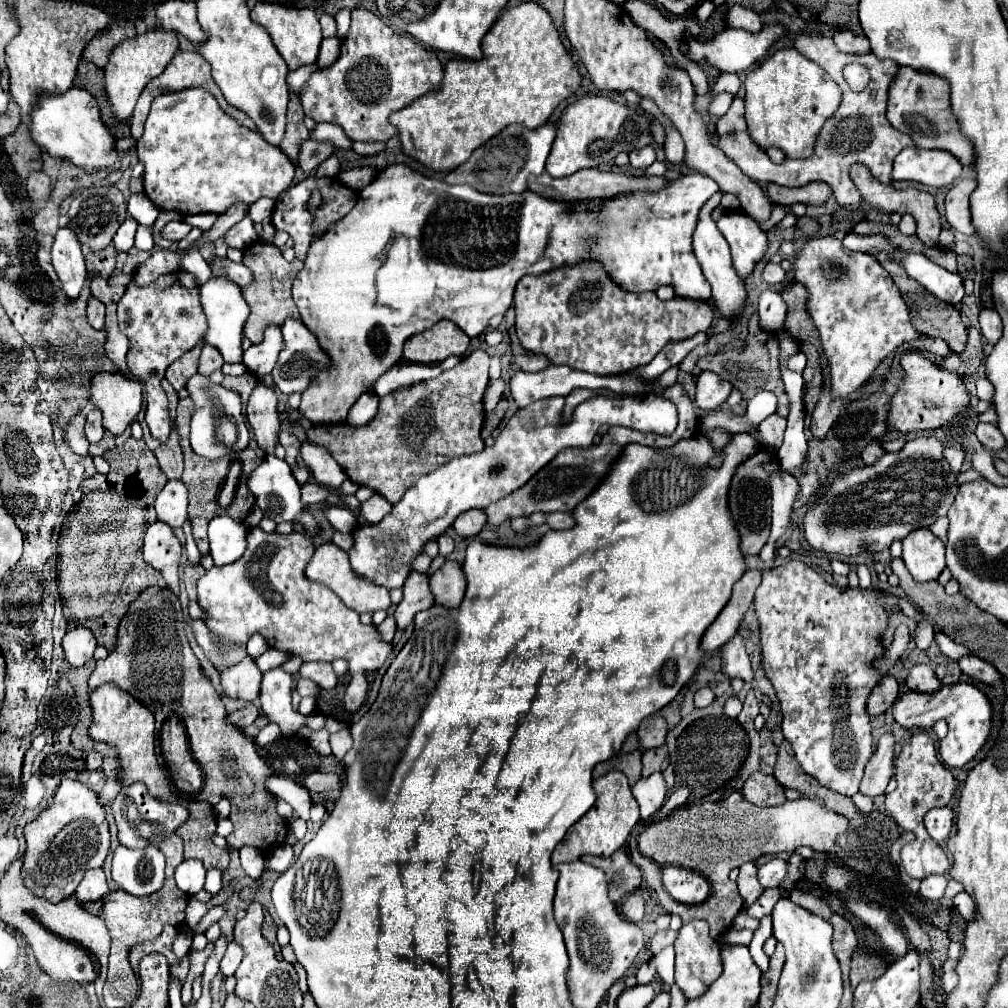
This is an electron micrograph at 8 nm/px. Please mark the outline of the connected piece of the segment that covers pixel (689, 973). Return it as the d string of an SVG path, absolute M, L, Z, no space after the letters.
M690 921L682 925L680 935L674 943L676 949L676 985L682 989L686 999L700 997L722 973L722 957L718 941L710 937L706 921Z

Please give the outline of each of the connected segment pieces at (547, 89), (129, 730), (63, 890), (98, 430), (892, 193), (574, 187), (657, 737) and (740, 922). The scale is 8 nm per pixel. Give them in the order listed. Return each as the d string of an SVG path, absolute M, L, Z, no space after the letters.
M520 3L506 9L484 35L482 49L484 57L480 61L452 59L444 69L444 81L440 87L428 91L424 97L390 117L390 121L400 129L404 153L434 171L452 171L456 165L462 165L474 149L512 123L520 123L530 129L544 125L552 111L580 87L582 75L576 61L566 51L550 13L538 3Z
M104 685L96 689L90 697L90 707L92 707L92 725L88 729L90 737L94 741L104 741L118 751L118 783L120 787L128 787L132 783L142 781L148 787L148 793L156 797L158 801L172 801L170 793L170 783L166 779L164 769L160 767L155 753L154 717L152 713L140 705L134 697L128 697L128 693L120 693L114 685Z
M64 777L54 793L52 805L48 805L36 821L24 825L24 839L26 839L26 851L24 851L24 865L22 865L22 881L24 885L36 895L50 903L58 903L62 899L68 899L84 873L92 867L102 867L104 859L110 849L110 833L108 833L108 821L104 817L104 809L96 799L96 793L88 789L84 783Z
M90 409L86 415L86 439L90 443L98 443L104 435L104 427L100 421L100 411L98 409Z
M854 163L850 167L850 179L854 181L854 185L858 187L862 199L874 207L878 207L880 211L884 213L910 213L914 219L916 219L916 225L918 225L918 239L928 245L928 247L934 247L938 245L938 235L940 235L940 213L936 209L936 203L934 203L934 197L930 193L924 193L924 191L918 191L918 189L902 189L902 191L896 191L892 185L884 185L880 183L878 179L872 177L872 173L868 171L866 165L862 163Z
M580 169L568 177L554 179L548 173L542 173L540 177L528 177L528 189L552 197L558 201L584 201L584 199L600 199L600 197L612 197L626 191L652 191L664 187L668 181L664 177L626 177L612 171L600 171L600 169Z
M660 715L646 717L642 721L642 725L638 727L638 737L640 737L642 749L660 747L666 739L666 733L668 733L668 723L664 717L660 717Z
M742 909L738 915L736 915L736 919L734 919L734 929L752 929L752 931L756 931L758 929L758 919L754 919L754 917L750 917L748 913L746 913L746 909Z

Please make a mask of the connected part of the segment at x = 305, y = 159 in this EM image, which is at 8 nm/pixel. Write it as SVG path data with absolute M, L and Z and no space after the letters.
M308 139L308 141L310 143L300 145L298 167L306 173L314 173L318 169L318 165L336 151L336 147L330 141L314 141L314 139Z

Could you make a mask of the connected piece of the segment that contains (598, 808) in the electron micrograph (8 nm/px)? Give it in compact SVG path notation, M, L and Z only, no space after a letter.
M610 771L598 779L592 781L594 791L598 793L596 803L592 805L592 809L570 829L568 837L556 845L554 853L552 853L552 863L568 863L568 861L576 861L582 855L602 855L602 857L610 857L614 851L618 851L630 831L634 829L634 825L640 821L640 813L638 813L638 805L636 799L632 797L628 779L624 777L624 773L620 771Z

